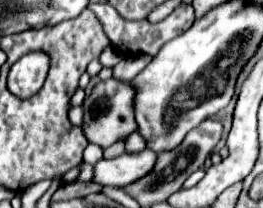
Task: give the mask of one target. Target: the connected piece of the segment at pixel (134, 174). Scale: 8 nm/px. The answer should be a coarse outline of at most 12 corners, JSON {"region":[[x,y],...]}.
{"region":[[154,150],[102,158],[94,182],[128,186],[152,172]]}

